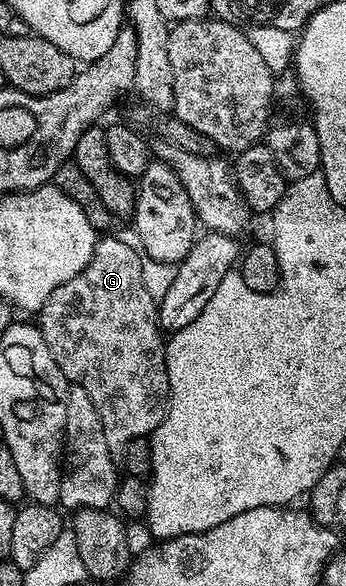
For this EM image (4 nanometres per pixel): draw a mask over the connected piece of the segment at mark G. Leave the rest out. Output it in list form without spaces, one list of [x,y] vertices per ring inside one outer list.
[[[101,238],[96,244],[90,261],[82,269],[82,273],[78,273],[78,277],[70,277],[70,281],[58,285],[58,289],[54,289],[54,293],[50,293],[50,297],[46,297],[46,305],[42,305],[38,312],[40,332],[54,357],[54,361],[58,365],[58,369],[62,369],[62,373],[67,377],[69,384],[84,389],[86,397],[90,397],[90,401],[94,401],[94,409],[98,409],[98,417],[102,421],[102,429],[106,433],[106,445],[110,445],[113,453],[123,452],[130,441],[151,436],[157,425],[164,419],[166,400],[168,398],[168,370],[164,360],[166,339],[160,329],[158,303],[146,291],[146,286],[142,283],[142,265],[140,263],[142,255],[133,244],[132,247],[128,243],[123,243],[120,239]]]

